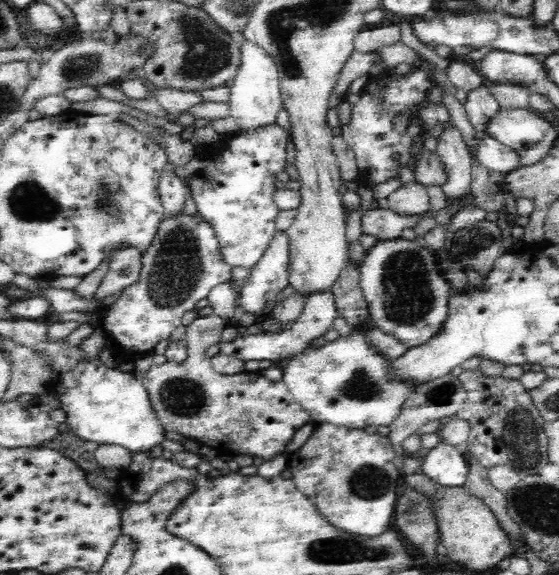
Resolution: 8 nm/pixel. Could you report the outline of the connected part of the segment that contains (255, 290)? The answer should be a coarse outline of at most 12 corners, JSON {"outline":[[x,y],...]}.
{"outline":[[277,230],[241,289],[241,309],[262,322],[288,285],[290,243]]}

